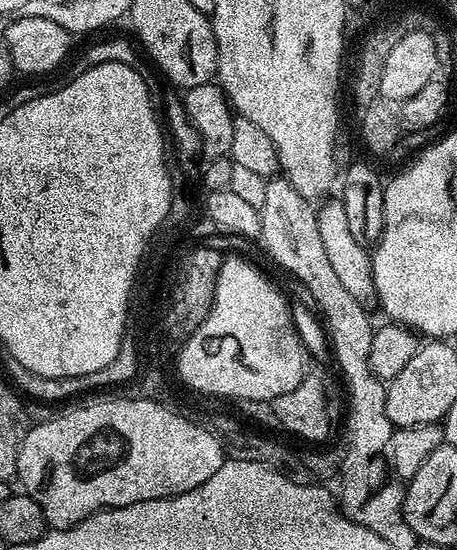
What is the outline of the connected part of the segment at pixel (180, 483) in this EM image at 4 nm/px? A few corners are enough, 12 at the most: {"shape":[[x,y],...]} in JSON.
{"shape":[[166,402],[28,426],[22,490],[60,531],[189,493],[225,462]]}

